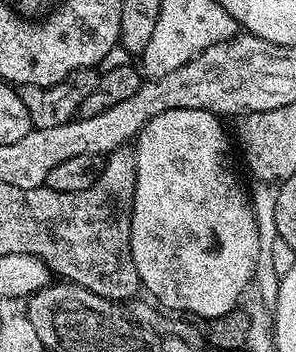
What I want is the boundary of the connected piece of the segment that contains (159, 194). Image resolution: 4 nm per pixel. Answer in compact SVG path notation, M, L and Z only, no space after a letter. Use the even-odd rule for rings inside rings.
M203 109L164 111L139 131L134 149L134 214L130 246L141 288L145 292L147 289L163 310L178 315L190 312L191 318L219 317L239 308L242 292L250 289L254 280L260 251L251 194L242 190L237 175L226 169L226 156L230 153L230 145L232 149L232 141L226 138L222 121L219 114Z

